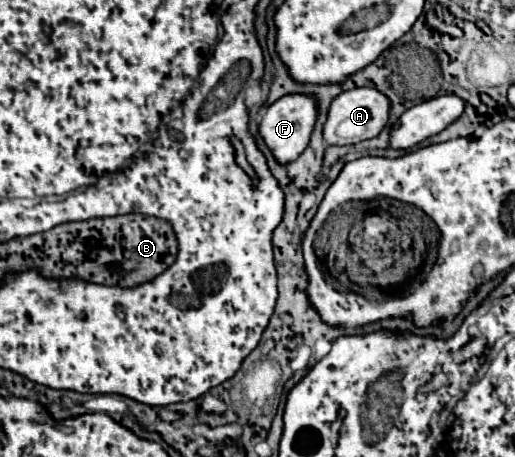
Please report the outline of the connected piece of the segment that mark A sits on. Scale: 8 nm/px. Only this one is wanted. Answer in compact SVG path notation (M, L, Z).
M350 89L340 93L328 111L324 125L324 139L328 145L352 145L366 139L374 139L388 123L390 99L378 89Z

